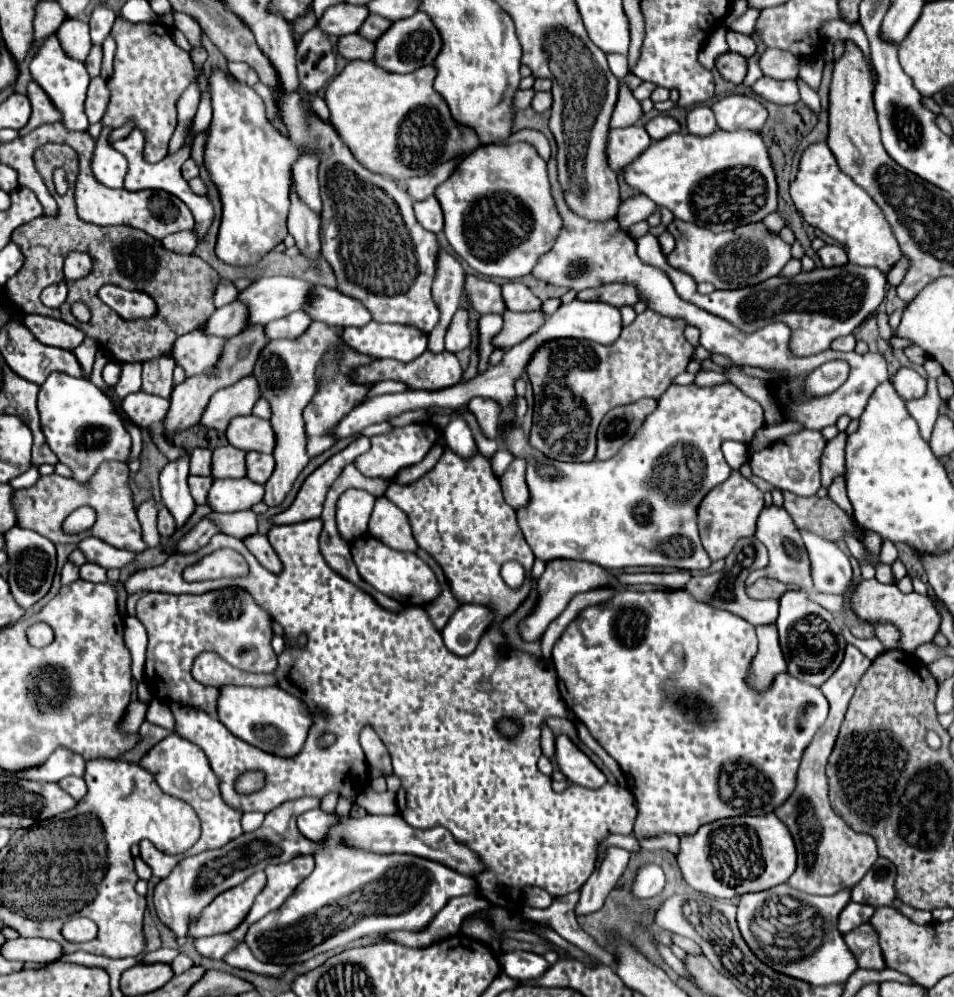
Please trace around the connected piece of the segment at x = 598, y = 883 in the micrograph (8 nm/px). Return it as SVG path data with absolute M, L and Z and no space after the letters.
M616 846L606 848L606 852L600 856L598 866L594 868L592 876L582 886L580 900L578 900L578 904L574 908L576 916L592 914L592 912L596 912L596 910L600 910L604 906L606 896L616 886L622 872L626 870L628 860L630 860L630 852L626 852L622 848L616 848Z

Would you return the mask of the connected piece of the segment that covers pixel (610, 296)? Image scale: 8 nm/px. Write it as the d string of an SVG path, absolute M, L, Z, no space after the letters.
M606 284L578 292L576 300L600 300L616 308L622 308L622 306L634 306L638 302L638 290L628 284Z

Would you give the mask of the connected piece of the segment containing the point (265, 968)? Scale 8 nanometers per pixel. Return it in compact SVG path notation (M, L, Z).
M242 942L240 946L236 946L236 950L230 952L230 956L224 958L230 966L236 966L236 968L246 968L246 970L252 970L252 972L258 972L258 974L266 974L266 976L282 976L286 966L276 966L276 964L266 964L266 962L260 962L254 958L254 954L250 952L250 948Z

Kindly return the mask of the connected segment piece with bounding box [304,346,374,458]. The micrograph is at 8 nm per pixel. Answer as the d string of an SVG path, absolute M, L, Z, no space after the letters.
M344 346L340 356L338 356L338 362L336 362L336 356L334 356L334 360L330 360L326 366L322 366L318 370L318 374L322 376L322 386L320 386L318 394L314 396L314 400L304 410L304 424L306 424L306 438L308 438L306 450L308 450L310 458L316 458L318 454L326 452L328 448L332 448L336 444L334 442L334 428L338 426L338 420L342 420L342 416L346 416L346 412L350 412L350 408L358 406L366 398L366 394L372 386L352 384L352 370L356 366L364 366L364 364L370 364L370 362L374 362L374 360L358 354L350 346Z

